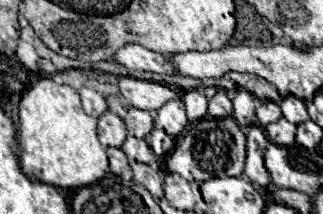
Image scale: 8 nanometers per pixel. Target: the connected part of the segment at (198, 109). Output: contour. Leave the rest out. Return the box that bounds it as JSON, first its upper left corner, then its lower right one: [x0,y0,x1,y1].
[184,90,208,120]

